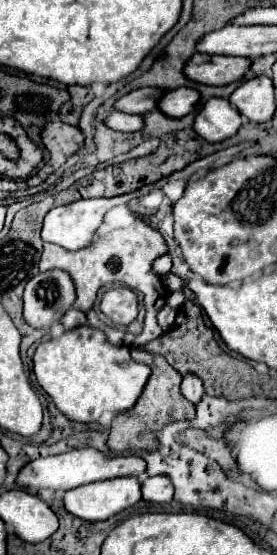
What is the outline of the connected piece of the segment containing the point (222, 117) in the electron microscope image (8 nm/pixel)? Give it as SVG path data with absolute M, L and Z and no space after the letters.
M212 97L198 111L194 119L194 131L202 139L218 143L232 137L240 129L240 123L240 113L236 107L230 105L228 99Z

